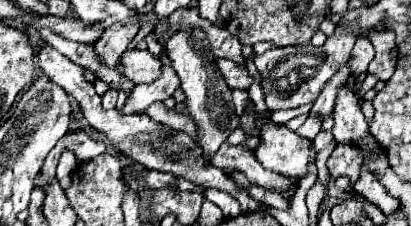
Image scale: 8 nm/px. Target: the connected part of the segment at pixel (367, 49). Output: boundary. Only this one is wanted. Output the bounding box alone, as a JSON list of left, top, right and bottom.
[350,38,374,74]

